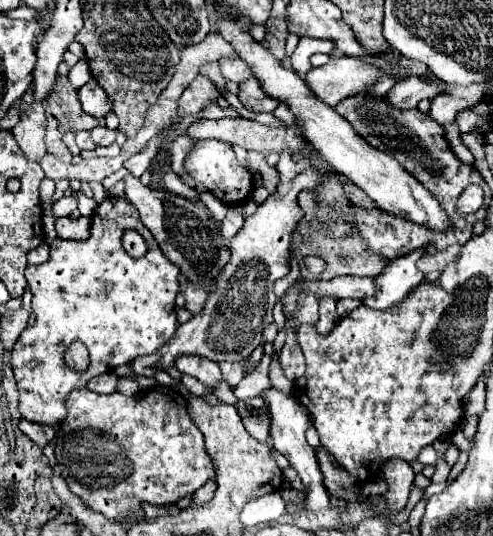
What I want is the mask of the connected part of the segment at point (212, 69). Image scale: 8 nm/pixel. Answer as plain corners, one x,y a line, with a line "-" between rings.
217,61
203,65
200,68
200,73
207,76
215,83
221,95
224,94
224,92
227,92
226,80
221,73
220,66

